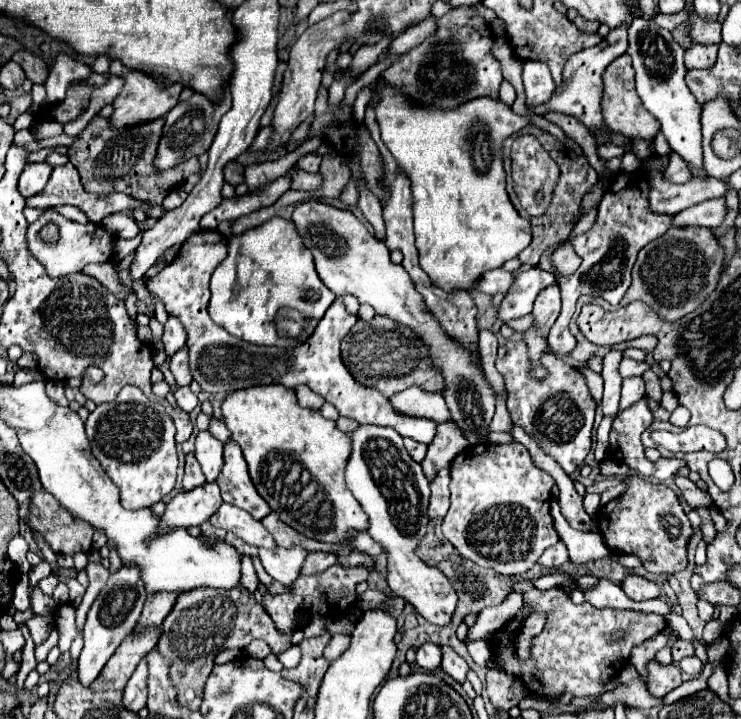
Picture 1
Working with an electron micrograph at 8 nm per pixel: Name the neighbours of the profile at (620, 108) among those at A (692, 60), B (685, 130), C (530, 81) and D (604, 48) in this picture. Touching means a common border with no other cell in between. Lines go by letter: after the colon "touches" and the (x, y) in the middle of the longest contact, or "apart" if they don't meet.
A: apart
B: touches (638, 95)
C: apart
D: touches (603, 90)

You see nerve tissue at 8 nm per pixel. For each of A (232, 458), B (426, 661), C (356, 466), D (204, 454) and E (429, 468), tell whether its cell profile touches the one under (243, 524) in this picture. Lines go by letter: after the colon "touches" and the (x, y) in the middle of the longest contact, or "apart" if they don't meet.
A: touches (243, 509)
B: apart
C: apart
D: apart
E: apart

